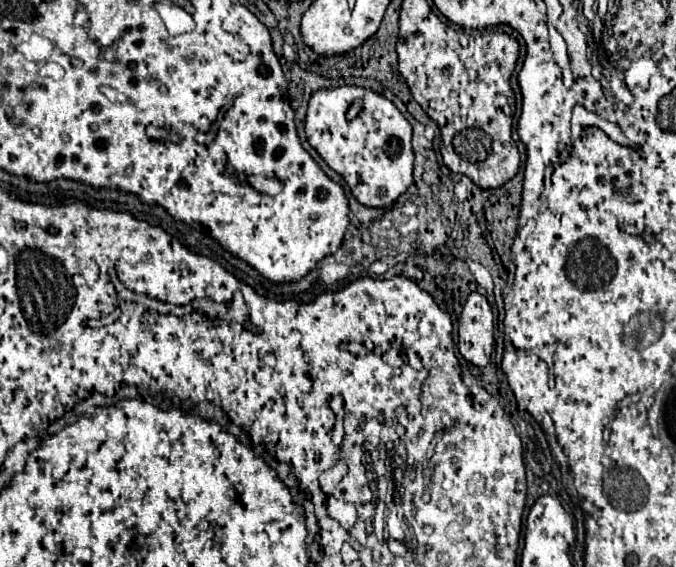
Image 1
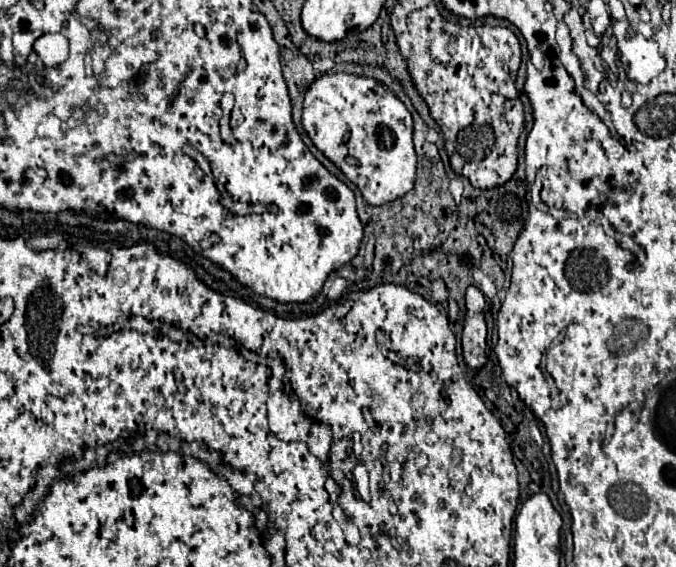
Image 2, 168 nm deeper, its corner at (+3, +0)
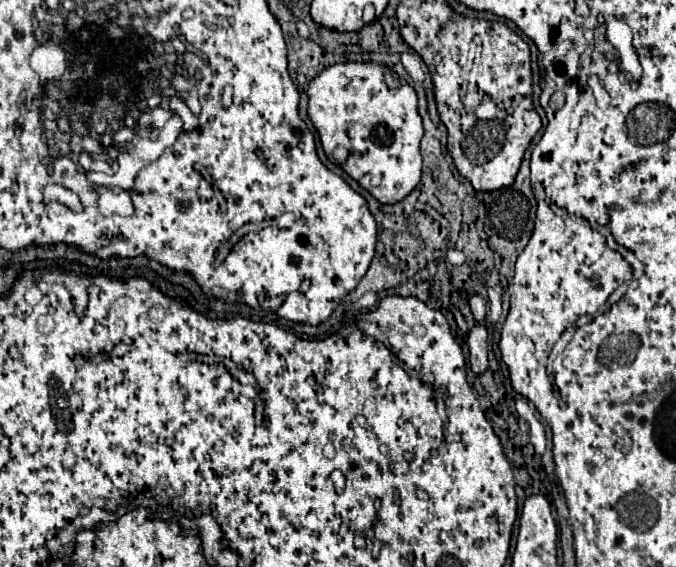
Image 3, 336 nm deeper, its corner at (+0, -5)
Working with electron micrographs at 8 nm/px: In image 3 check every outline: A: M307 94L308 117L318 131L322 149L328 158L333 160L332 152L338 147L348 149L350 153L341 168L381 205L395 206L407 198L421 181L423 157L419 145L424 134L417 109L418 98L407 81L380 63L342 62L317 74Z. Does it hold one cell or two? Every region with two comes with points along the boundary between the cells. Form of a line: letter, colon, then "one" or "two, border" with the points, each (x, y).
A: one

